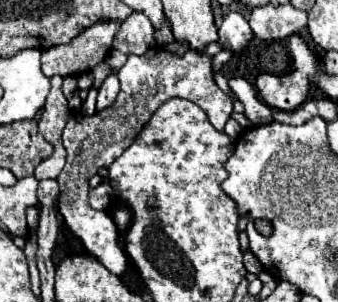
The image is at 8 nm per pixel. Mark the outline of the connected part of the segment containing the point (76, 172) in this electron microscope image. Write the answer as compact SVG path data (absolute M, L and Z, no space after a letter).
M150 48L142 56L128 54L128 62L118 72L120 78L120 94L116 102L92 116L72 114L62 142L68 152L66 166L58 176L60 194L58 194L58 210L64 216L70 232L82 240L86 250L98 258L112 274L122 274L126 270L126 254L120 246L120 236L114 220L100 210L94 210L88 202L88 180L102 166L110 166L142 132L152 114L170 98L184 98L198 104L210 118L210 124L216 130L224 130L226 120L234 112L230 96L226 96L214 82L212 76L212 56L198 54L194 50L176 56L164 48Z

